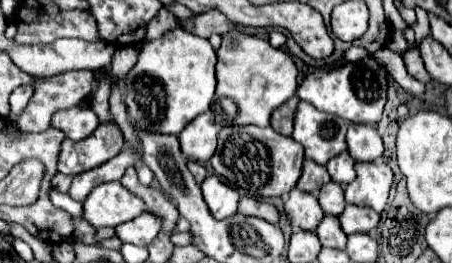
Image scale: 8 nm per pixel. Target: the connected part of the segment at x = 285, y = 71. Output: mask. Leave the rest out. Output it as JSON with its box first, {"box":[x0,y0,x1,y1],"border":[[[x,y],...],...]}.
{"box":[215,28,297,126],"border":[[[237,28],[223,34],[223,44],[217,50],[217,58],[219,62],[215,100],[227,96],[237,104],[239,112],[233,122],[239,126],[245,124],[267,126],[271,112],[295,94],[297,66],[293,58],[285,50],[273,48],[267,40],[259,36],[249,36]]]}

